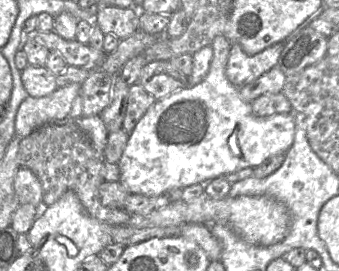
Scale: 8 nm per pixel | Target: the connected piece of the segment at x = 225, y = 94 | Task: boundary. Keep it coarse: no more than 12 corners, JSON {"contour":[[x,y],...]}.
{"contour":[[214,38],[206,77],[156,100],[118,161],[159,196],[286,153],[292,112],[259,117]]}

